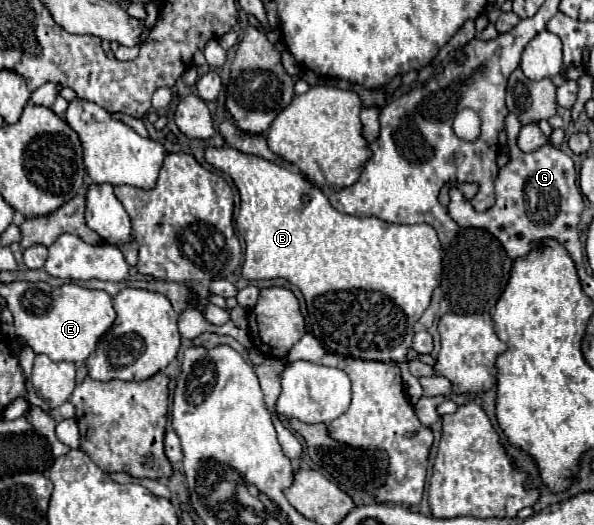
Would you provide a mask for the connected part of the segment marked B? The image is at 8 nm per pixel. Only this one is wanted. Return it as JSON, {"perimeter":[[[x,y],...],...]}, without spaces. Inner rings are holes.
{"perimeter":[[[207,147],[205,149],[205,159],[207,163],[211,163],[213,167],[221,169],[223,173],[227,173],[237,191],[239,191],[239,197],[241,197],[241,205],[239,205],[239,215],[235,219],[235,227],[237,227],[237,233],[241,235],[241,239],[245,241],[245,263],[243,263],[243,279],[247,281],[255,281],[255,279],[277,279],[277,277],[283,277],[287,279],[289,283],[297,285],[307,301],[307,311],[309,315],[315,319],[315,325],[313,325],[313,335],[325,345],[327,351],[331,353],[337,353],[337,355],[343,355],[343,357],[357,357],[357,359],[373,359],[373,361],[395,361],[399,365],[403,365],[403,379],[407,381],[409,389],[417,389],[419,383],[415,377],[407,375],[407,349],[411,347],[411,339],[413,339],[413,325],[415,321],[423,315],[423,311],[427,309],[429,301],[431,301],[431,293],[433,289],[437,287],[439,283],[439,275],[441,275],[441,243],[437,239],[437,233],[431,225],[427,223],[421,223],[421,225],[393,225],[393,223],[385,223],[377,217],[351,217],[351,215],[345,215],[345,213],[339,213],[335,207],[331,207],[329,199],[325,197],[325,193],[317,187],[313,187],[299,171],[293,171],[293,169],[285,169],[285,167],[279,167],[263,157],[257,157],[257,155],[245,155],[245,153],[239,153],[237,149],[231,149],[231,147]],[[303,193],[309,193],[311,201],[307,205],[301,203],[301,197]]]}

